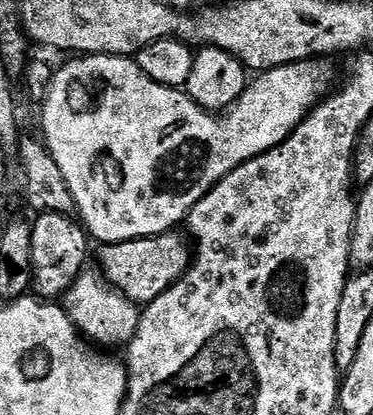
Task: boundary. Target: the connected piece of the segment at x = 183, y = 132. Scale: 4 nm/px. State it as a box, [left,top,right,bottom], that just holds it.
[41,55,336,245]

